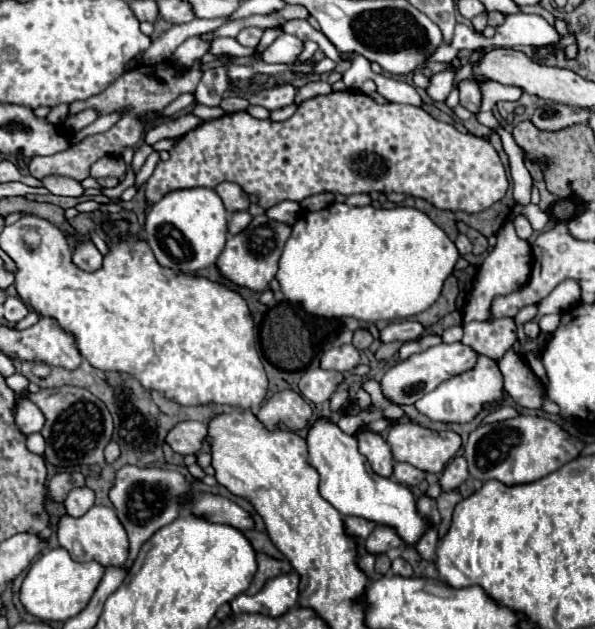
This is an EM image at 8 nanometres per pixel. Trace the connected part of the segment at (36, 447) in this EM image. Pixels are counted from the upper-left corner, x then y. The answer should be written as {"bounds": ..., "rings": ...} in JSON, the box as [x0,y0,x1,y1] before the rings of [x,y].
{"bounds":[27,434,45,454],"rings":[[[31,434],[31,436],[27,436],[27,448],[29,448],[33,454],[43,454],[43,450],[45,450],[45,440],[41,438],[41,434]]]}

